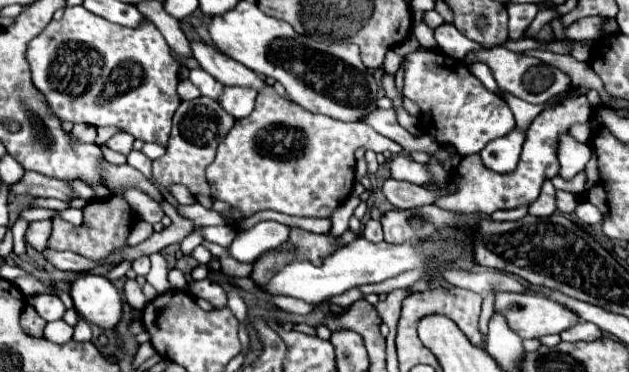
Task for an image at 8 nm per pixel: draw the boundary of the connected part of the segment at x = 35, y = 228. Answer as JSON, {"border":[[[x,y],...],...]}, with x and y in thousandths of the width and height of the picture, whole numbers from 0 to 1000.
{"border":[[[81,589],[49,594],[41,621],[41,648],[65,680],[68,669],[75,669],[78,632],[81,632]]]}

